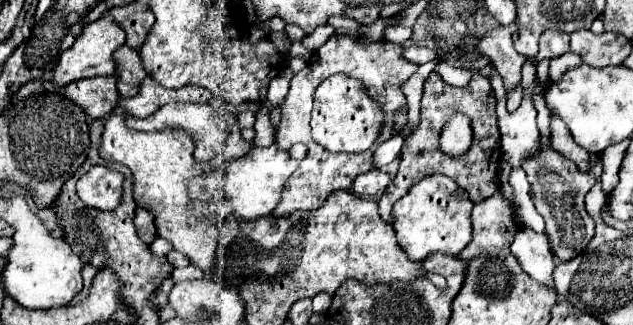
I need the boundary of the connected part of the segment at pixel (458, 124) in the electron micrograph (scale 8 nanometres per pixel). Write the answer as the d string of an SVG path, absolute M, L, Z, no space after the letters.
M462 113L454 115L446 129L442 131L442 137L440 137L440 149L446 153L446 155L452 155L452 157L460 157L462 153L466 153L466 149L470 147L470 141L472 141L472 129L470 129L470 119L468 117L462 117Z

